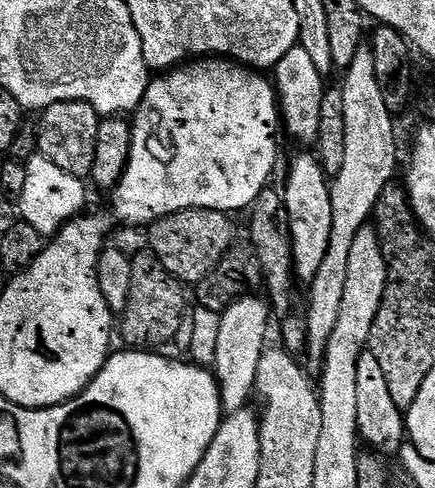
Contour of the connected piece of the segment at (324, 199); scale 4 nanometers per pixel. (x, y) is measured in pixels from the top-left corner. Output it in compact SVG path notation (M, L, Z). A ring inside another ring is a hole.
M317 155L298 156L290 164L290 173L286 176L286 209L290 219L290 235L294 246L294 270L297 279L309 286L320 262L324 262L324 253L328 251L328 238L332 238L332 198L331 181L318 162Z

